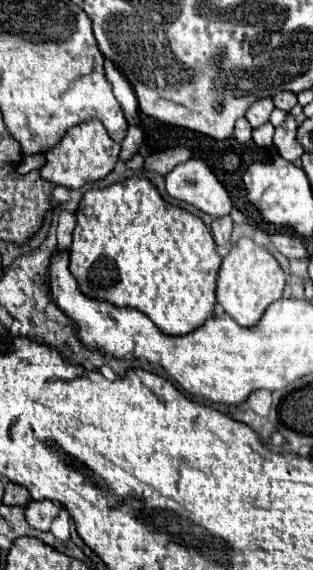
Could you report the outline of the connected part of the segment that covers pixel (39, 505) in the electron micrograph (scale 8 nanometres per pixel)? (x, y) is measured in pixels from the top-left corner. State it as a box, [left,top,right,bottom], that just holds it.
[26,500,60,530]

